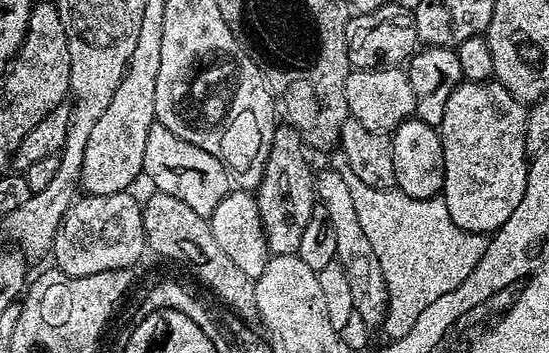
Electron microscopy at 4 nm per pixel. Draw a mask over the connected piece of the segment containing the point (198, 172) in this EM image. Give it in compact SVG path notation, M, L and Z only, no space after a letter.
M155 121L149 128L149 137L145 140L145 160L143 161L145 178L155 185L154 189L161 194L168 194L181 204L189 204L193 212L210 216L213 208L221 204L221 200L232 189L233 183L227 169L222 166L205 148L197 148L197 144L189 144L189 140L181 140L174 132L169 132Z

